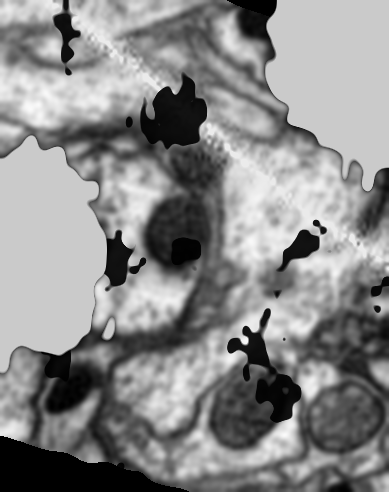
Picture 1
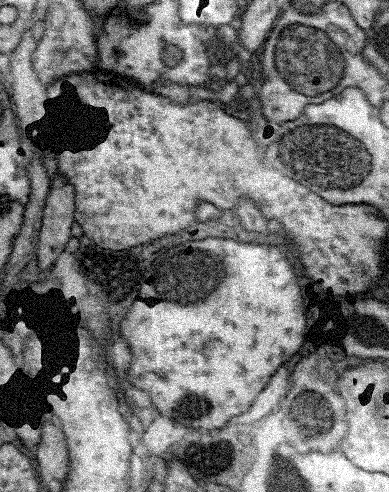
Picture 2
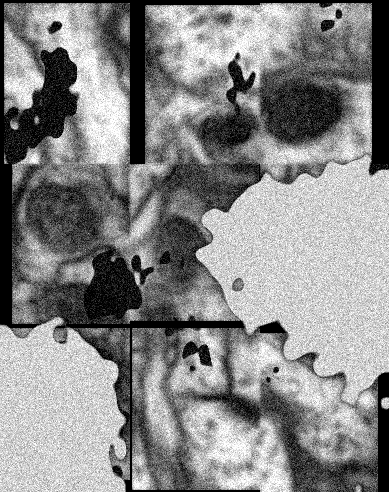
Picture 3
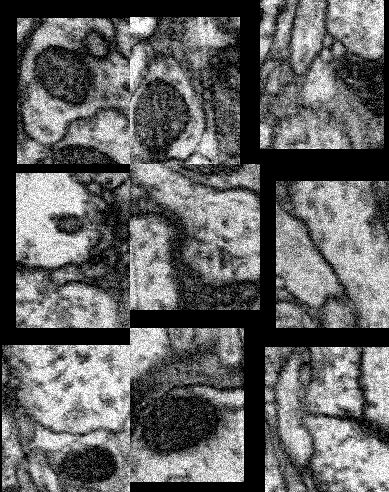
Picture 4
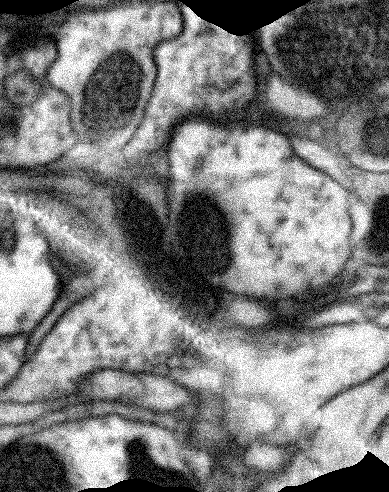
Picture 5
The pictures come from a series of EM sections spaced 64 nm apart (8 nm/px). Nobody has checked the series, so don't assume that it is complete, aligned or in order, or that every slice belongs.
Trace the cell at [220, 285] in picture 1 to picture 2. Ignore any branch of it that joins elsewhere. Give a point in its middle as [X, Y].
[206, 212]

